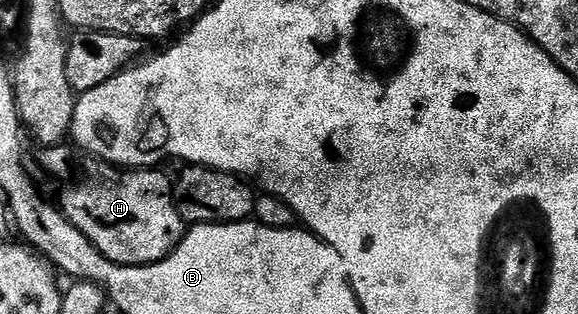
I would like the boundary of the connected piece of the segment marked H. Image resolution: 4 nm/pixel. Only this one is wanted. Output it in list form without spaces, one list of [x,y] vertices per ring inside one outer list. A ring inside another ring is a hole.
[[[44,146],[39,152],[39,163],[55,179],[63,182],[63,192],[57,198],[57,206],[63,216],[72,223],[102,255],[123,267],[144,267],[146,263],[160,263],[174,251],[185,234],[185,224],[173,198],[173,183],[159,169],[120,169],[94,157],[84,158],[70,146]]]

